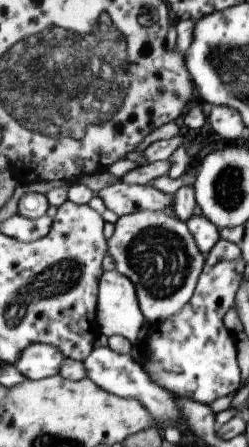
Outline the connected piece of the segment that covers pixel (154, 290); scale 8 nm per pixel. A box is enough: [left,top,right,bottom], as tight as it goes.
[105,210,205,327]

